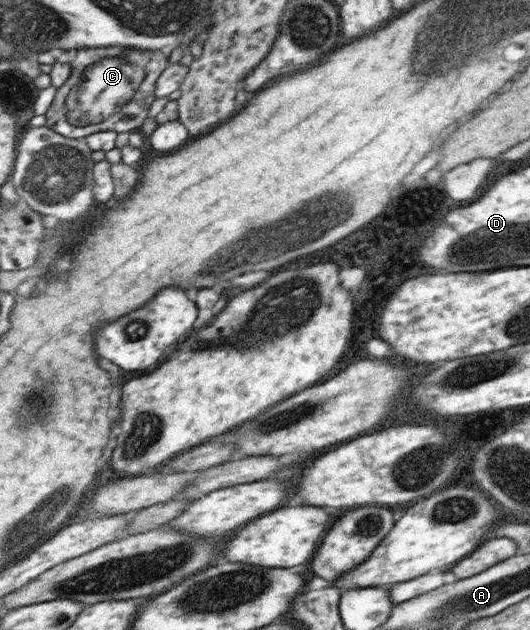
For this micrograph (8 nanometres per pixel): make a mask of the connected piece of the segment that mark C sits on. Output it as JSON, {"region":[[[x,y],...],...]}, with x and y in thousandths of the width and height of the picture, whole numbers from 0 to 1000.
{"region":[[[217,75],[149,78],[142,83],[132,105],[136,116],[119,135],[106,140],[104,154],[83,179],[85,202],[98,203],[111,214],[130,221],[158,221],[162,214],[189,208],[266,213],[266,202],[274,202],[274,189],[281,189],[277,186],[281,170],[296,157],[292,127],[309,116],[313,106],[319,106],[319,87],[311,87],[309,81],[296,81],[296,87],[289,87],[289,81],[270,84],[262,78],[243,81],[243,78],[217,78]]]}

